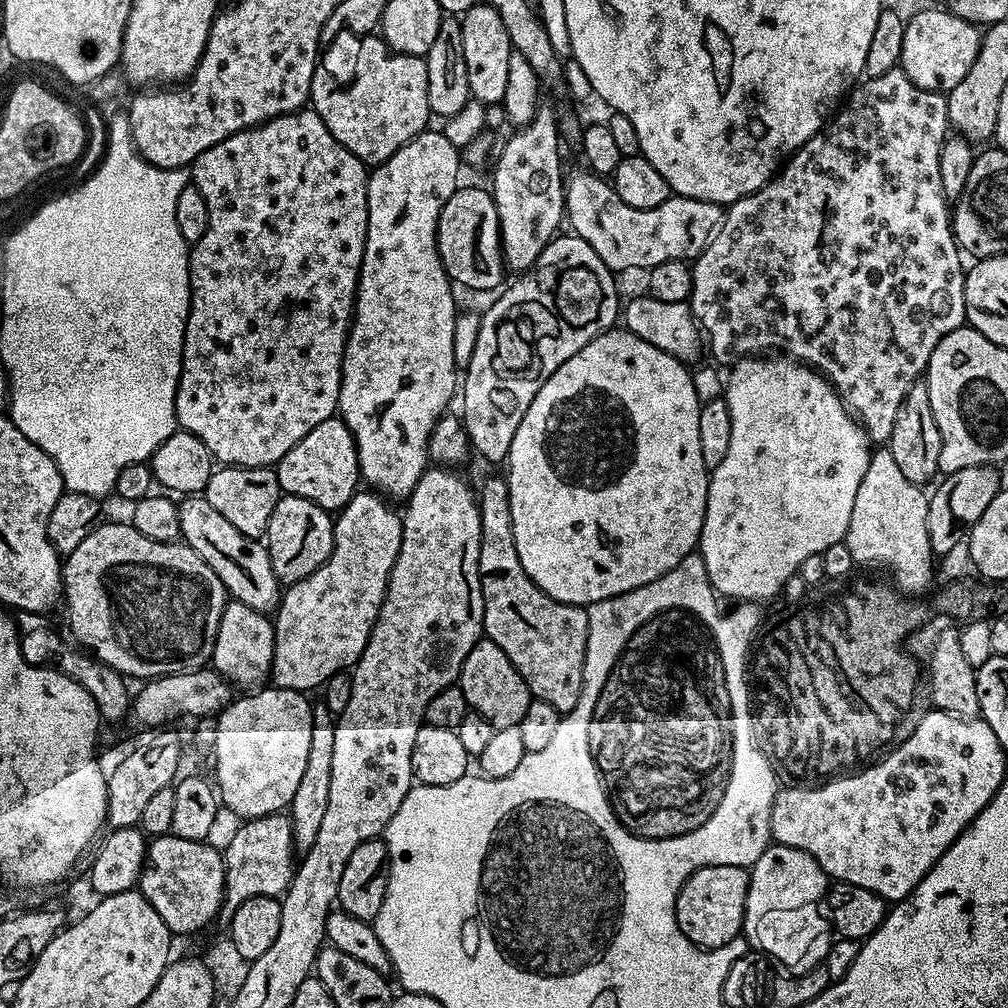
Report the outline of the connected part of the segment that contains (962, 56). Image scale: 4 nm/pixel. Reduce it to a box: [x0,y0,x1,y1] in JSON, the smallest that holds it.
[898,6,981,94]

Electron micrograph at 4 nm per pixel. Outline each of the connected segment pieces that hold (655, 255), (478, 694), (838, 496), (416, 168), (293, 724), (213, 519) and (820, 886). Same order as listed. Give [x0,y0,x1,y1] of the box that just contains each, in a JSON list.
[[564,166,721,274],[458,638,534,729],[698,358,873,602],[338,131,462,501],[214,686,312,820],[178,494,282,614],[742,843,834,974]]

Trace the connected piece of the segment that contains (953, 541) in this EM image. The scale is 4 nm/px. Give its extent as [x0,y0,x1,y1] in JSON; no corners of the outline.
[926,466,1002,557]

